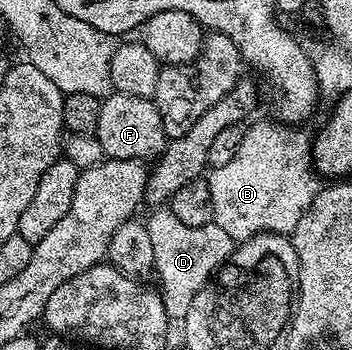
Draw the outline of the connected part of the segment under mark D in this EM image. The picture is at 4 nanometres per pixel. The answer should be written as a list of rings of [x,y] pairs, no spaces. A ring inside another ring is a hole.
[[[159,206],[151,212],[145,223],[153,249],[154,269],[162,282],[159,285],[162,304],[170,321],[181,322],[187,316],[197,290],[212,279],[220,265],[232,255],[235,241],[214,221],[203,227],[189,227],[178,221],[170,207]]]

